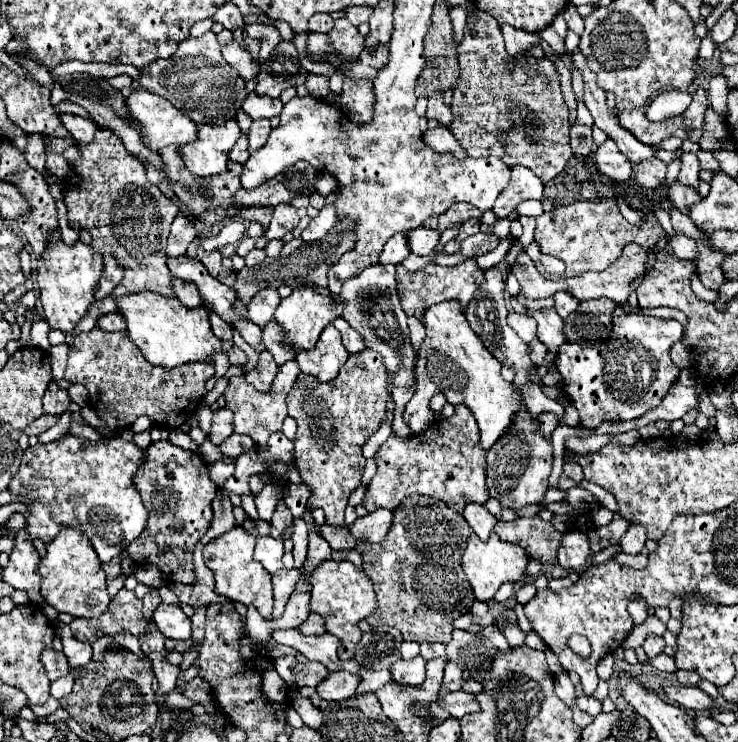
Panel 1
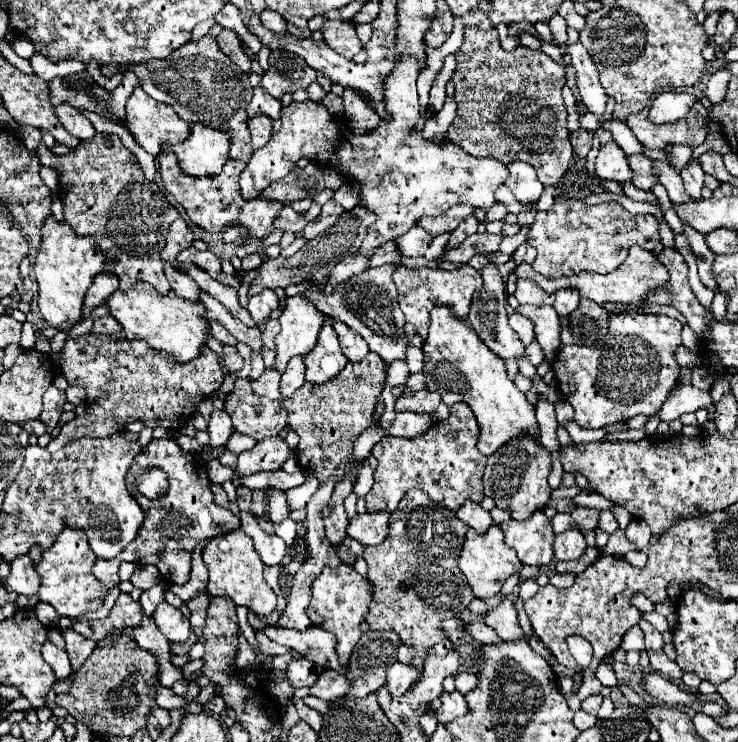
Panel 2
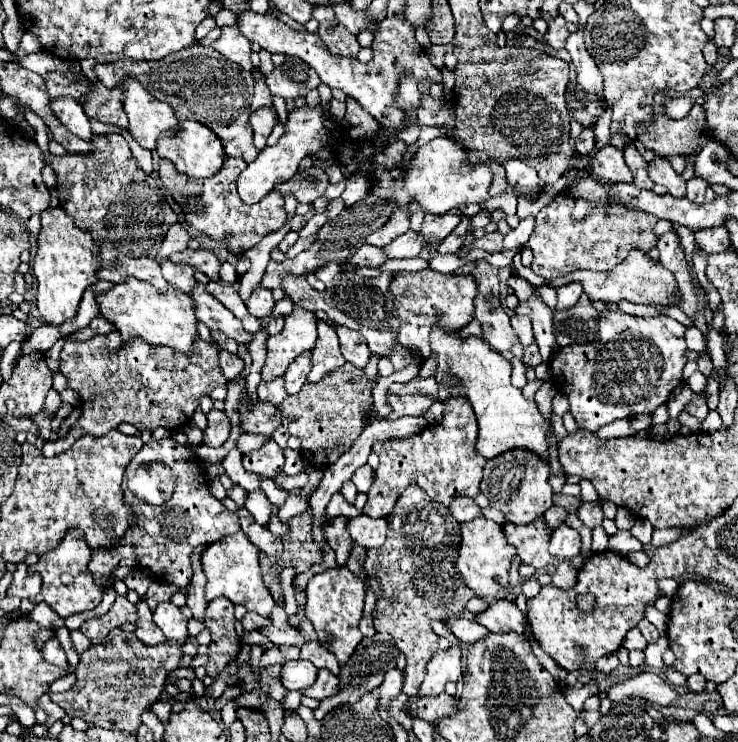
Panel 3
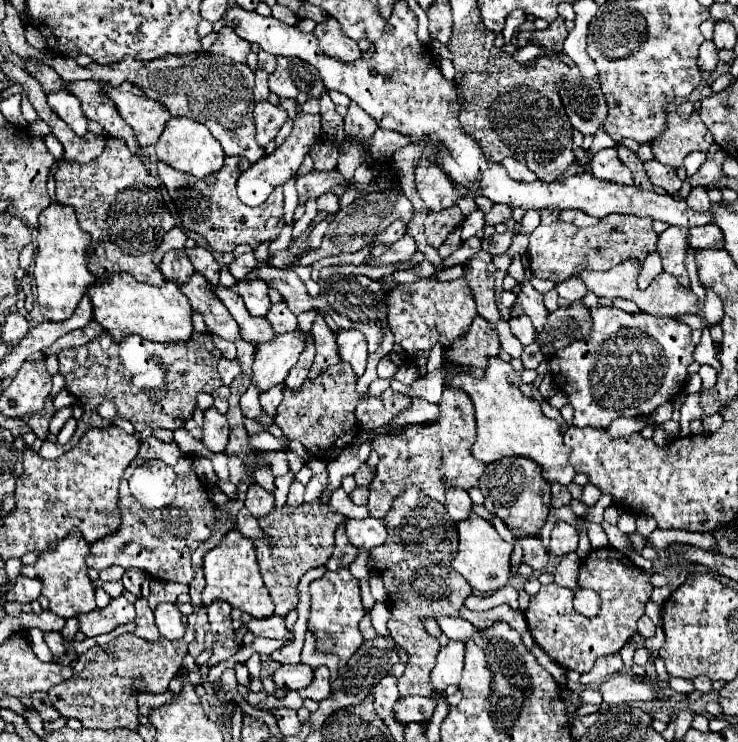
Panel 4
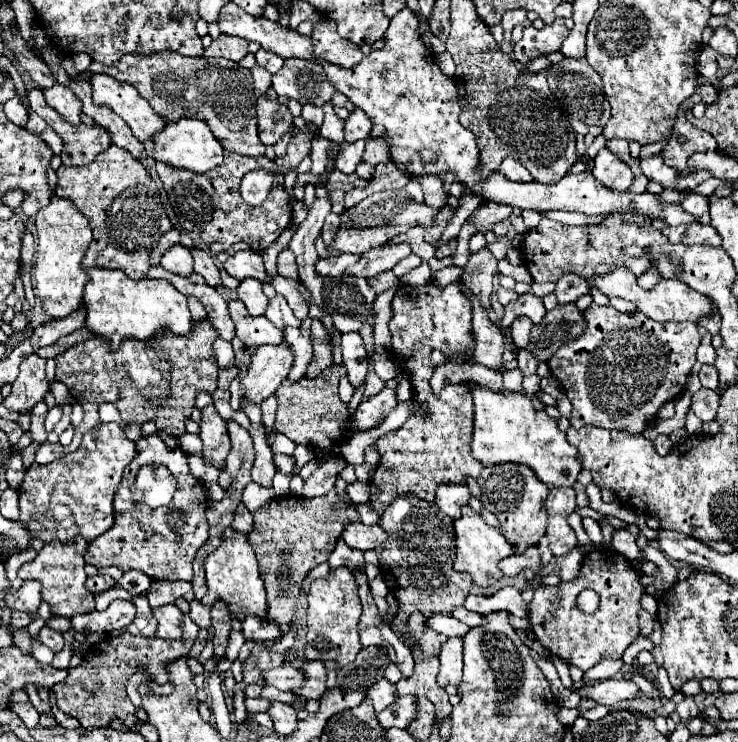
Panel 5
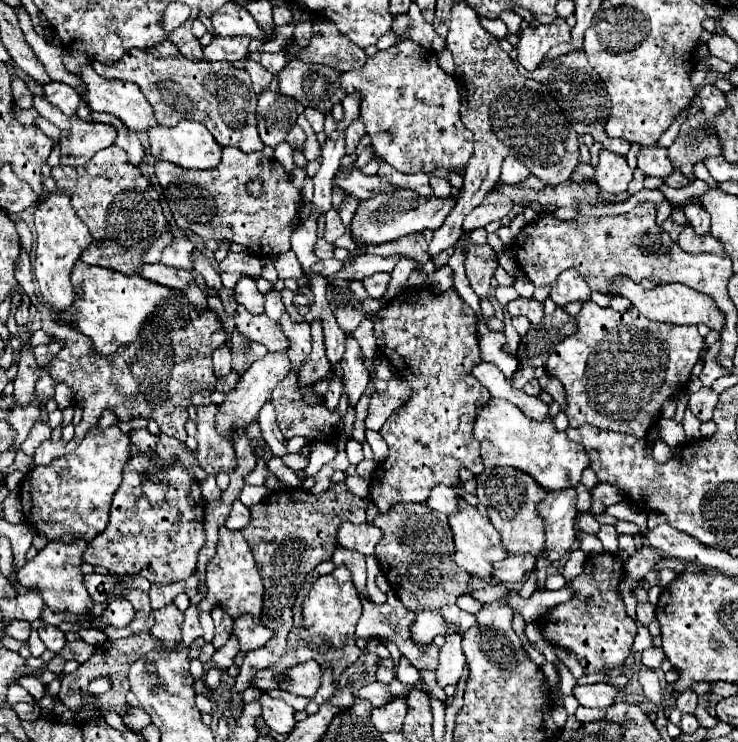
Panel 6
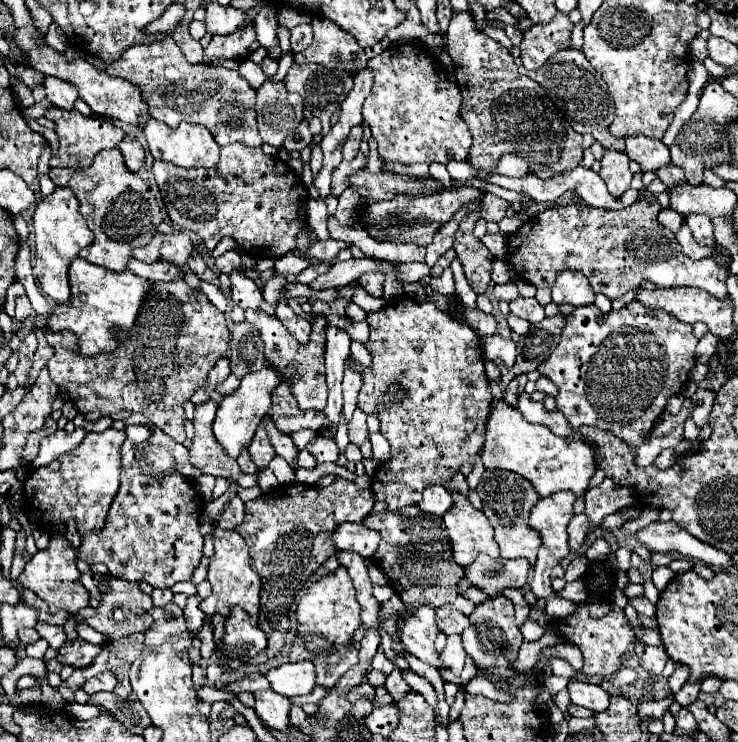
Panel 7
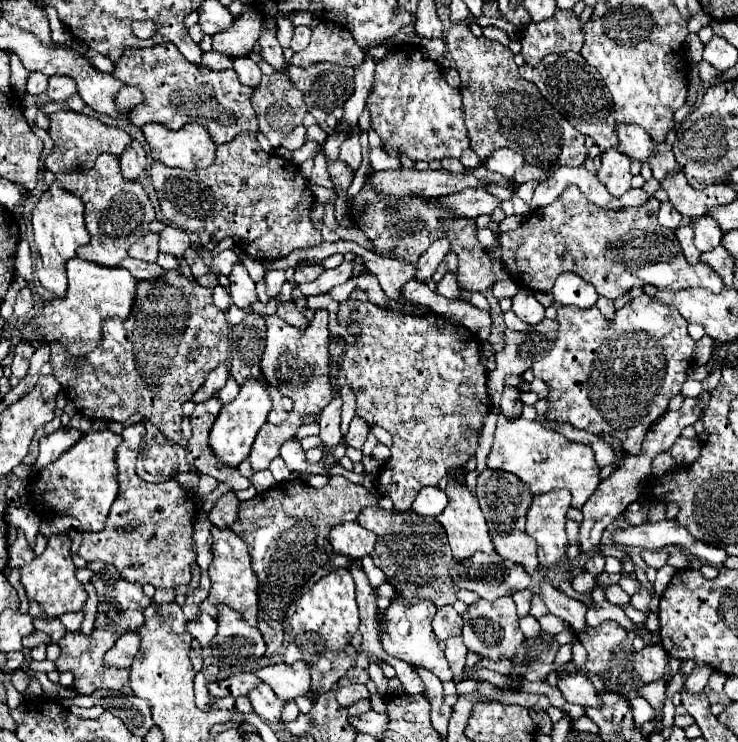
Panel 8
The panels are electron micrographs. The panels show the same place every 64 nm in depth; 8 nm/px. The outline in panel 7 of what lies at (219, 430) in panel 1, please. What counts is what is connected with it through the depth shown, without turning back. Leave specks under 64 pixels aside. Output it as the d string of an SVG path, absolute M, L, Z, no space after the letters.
M212 400L196 406L196 416L192 420L196 436L192 438L194 444L190 448L190 462L202 474L224 476L228 480L238 482L242 488L256 486L258 474L242 474L238 468L238 462L226 454L224 446L220 446L218 440L214 440L212 422L216 416L216 408L218 408L218 404Z

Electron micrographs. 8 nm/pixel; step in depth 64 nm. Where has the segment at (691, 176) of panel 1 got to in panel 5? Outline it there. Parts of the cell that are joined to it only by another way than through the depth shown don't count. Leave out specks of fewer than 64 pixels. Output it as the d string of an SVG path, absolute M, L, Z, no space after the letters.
M692 192L684 202L682 202L682 208L686 212L690 212L692 216L700 216L700 222L702 224L708 224L710 222L710 216L708 216L708 196L702 196L698 192Z

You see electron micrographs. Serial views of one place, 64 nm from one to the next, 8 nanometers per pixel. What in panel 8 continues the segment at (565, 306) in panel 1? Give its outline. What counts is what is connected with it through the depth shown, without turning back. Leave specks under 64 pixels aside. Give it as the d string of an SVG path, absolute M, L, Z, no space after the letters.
M564 272L556 278L556 284L552 288L554 302L560 306L578 306L578 308L592 308L598 300L596 290L592 284L582 280L576 272Z

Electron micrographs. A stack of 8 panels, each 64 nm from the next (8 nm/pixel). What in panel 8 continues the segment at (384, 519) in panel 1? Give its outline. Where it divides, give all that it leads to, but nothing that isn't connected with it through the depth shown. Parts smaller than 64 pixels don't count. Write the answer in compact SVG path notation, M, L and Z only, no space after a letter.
M344 522L330 532L330 544L336 554L364 558L372 554L376 544L376 534L362 528L358 522Z

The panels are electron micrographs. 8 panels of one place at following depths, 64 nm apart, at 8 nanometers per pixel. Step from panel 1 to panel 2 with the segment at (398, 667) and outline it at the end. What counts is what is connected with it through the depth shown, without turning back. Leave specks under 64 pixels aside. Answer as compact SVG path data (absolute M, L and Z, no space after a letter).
M394 662L388 668L388 688L392 694L404 694L406 690L410 690L412 686L416 686L420 682L422 670L412 666L412 664L400 664Z

